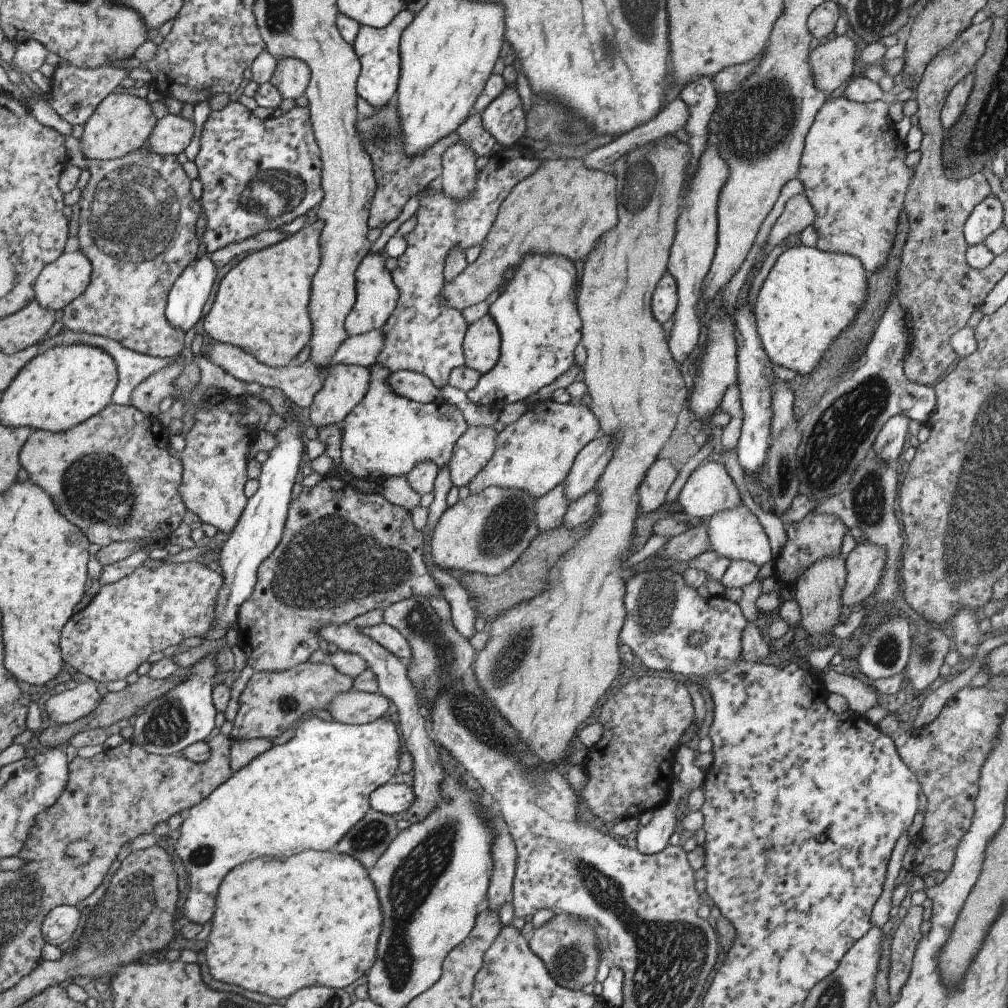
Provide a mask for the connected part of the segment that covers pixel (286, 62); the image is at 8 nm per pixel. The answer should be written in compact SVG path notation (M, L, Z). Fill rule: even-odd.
M278 58L270 83L282 98L295 100L303 96L309 86L310 72L306 64L295 58Z

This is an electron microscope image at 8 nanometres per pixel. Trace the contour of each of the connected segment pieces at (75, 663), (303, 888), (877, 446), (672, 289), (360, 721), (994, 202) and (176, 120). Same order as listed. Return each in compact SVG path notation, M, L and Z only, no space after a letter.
M200 561L162 563L154 568L140 565L130 574L108 585L100 585L96 595L88 604L75 612L60 630L59 650L63 662L87 676L93 682L106 684L125 679L135 672L155 652L168 646L179 645L187 638L195 638L210 627L215 604L215 595L223 577L210 570Z
M307 851L297 854L297 856L289 856L285 860L277 860L277 858L257 858L257 860L249 860L245 864L234 866L231 872L221 880L219 892L215 896L215 910L213 910L213 918L211 922L211 934L208 934L207 946L205 946L204 961L209 966L209 972L215 980L221 980L226 984L239 986L249 992L257 992L259 994L271 996L271 998L287 998L292 992L300 988L312 987L315 985L323 985L333 987L335 989L344 989L353 984L359 976L363 976L369 970L369 967L375 960L375 952L377 948L378 936L381 930L381 908L379 908L379 900L377 900L377 892L373 888L373 883L368 876L368 871L363 868L355 858L347 856L347 854L339 854L329 851Z
M903 414L891 416L881 426L881 430L873 441L872 454L887 464L895 464L897 457L902 452L905 438L909 436L909 424L911 424L911 418L907 418Z
M663 274L657 282L650 298L650 307L659 324L672 320L677 308L677 293L674 278L670 274Z
M350 689L345 694L337 694L327 704L329 716L342 724L363 725L383 716L388 709L387 698Z
M987 194L975 208L971 210L969 217L962 227L962 236L967 246L981 244L991 232L995 232L1002 226L1003 206L997 196Z
M169 112L156 120L143 150L159 156L177 156L179 152L184 152L192 136L191 120Z

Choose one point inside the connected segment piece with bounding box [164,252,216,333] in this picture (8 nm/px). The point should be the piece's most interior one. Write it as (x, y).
(188, 293)

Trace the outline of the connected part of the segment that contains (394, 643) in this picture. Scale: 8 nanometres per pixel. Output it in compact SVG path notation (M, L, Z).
M381 622L378 625L355 627L358 633L361 633L369 640L373 640L375 644L379 644L381 648L389 650L393 656L408 662L410 659L410 648L408 642L399 634L392 626Z

